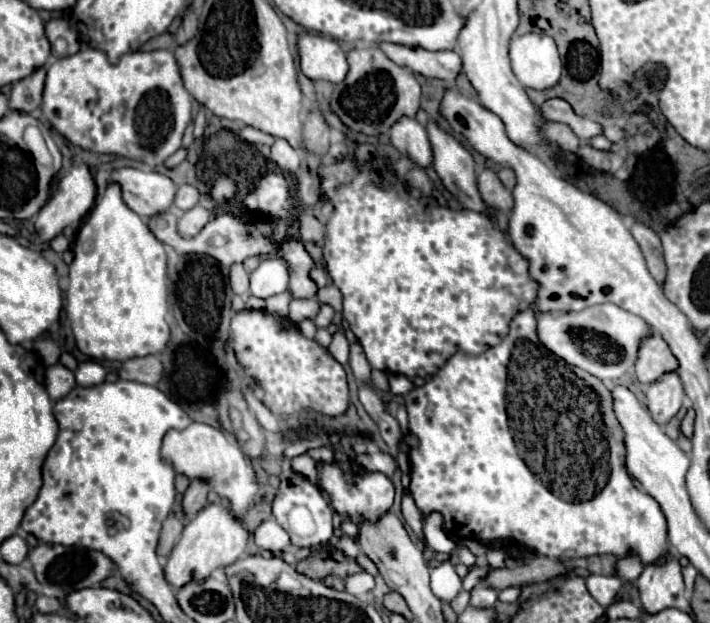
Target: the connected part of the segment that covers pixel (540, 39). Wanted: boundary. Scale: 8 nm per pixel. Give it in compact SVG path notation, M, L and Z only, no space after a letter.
M527 33L511 39L511 69L517 79L531 89L549 89L561 77L561 57L549 35Z

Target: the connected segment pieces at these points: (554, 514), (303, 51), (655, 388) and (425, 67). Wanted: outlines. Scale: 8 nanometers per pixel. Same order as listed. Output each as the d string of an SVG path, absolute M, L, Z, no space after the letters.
M523 309L523 311L519 311L513 317L511 329L501 339L499 345L489 347L483 355L477 355L477 357L471 357L471 359L449 359L429 381L425 381L425 385L415 387L413 391L409 391L405 395L405 407L407 407L407 413L409 413L409 433L413 433L413 435L419 437L419 447L411 449L411 453L409 453L411 467L413 467L411 469L409 491L411 491L417 507L419 507L419 511L423 515L429 515L431 511L443 513L443 517L445 517L443 527L445 527L445 531L447 531L447 535L451 539L463 539L463 537L469 539L469 537L475 537L481 543L487 543L487 545L493 545L493 547L499 547L503 543L513 543L515 541L519 545L525 545L527 549L535 549L537 553L541 553L545 557L551 557L551 559L577 559L577 557L591 557L591 555L607 555L607 553L611 553L611 555L617 555L617 557L637 555L643 565L663 563L665 557L669 555L667 521L665 521L665 515L663 515L659 503L653 497L649 497L643 491L639 491L633 485L633 481L631 481L631 477L629 477L629 473L625 469L623 429L621 429L619 421L615 419L611 403L613 403L611 401L611 393L609 393L609 389L599 379L595 379L593 375L585 373L581 369L567 367L567 363L563 363L563 359L557 361L557 357L551 355L551 351L547 351L547 347L543 347L543 343L540 343L538 339L537 323L535 323L533 309Z
M303 31L297 35L297 49L301 71L309 79L323 79L331 83L341 83L345 79L349 67L345 51L339 47L335 39Z
M667 373L647 387L647 409L655 423L665 427L681 409L683 385L677 373Z
M379 43L377 47L397 65L421 73L423 77L443 79L451 85L463 69L457 51L423 51L423 47L399 47L395 43Z

